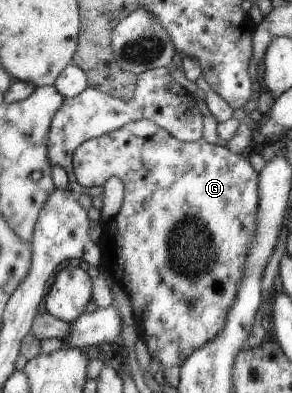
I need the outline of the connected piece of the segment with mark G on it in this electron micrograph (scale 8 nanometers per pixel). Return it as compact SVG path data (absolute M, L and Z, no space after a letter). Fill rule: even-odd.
M145 118L129 122L111 133L83 141L75 149L72 162L75 179L83 189L102 186L111 177L117 177L123 181L125 193L121 209L111 222L103 225L102 231L100 231L101 237L98 246L103 254L101 265L113 282L120 285L128 294L139 337L147 345L150 355L159 361L159 365L163 369L169 369L175 365L181 366L196 349L211 341L228 324L229 309L237 301L237 291L241 289L241 279L245 275L245 257L248 256L249 247L253 245L253 233L257 227L257 211L260 208L259 173L253 169L247 157L243 157L243 154L232 153L227 146L210 144L203 138L201 141L194 142L179 141L168 130Z

